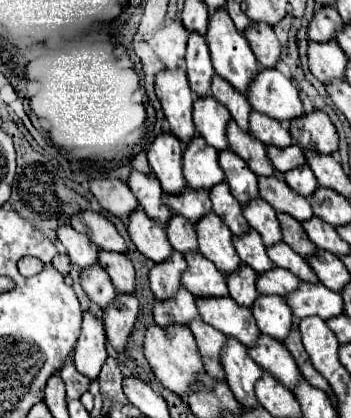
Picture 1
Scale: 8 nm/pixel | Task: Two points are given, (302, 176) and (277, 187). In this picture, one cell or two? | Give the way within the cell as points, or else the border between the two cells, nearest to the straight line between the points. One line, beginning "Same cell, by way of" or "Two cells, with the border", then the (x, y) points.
Two cells, with the border (282, 175), (284, 181), (286, 181), (286, 183), (288, 183), (288, 185), (294, 191), (296, 191), (298, 195), (303, 195), (305, 198), (307, 198)

